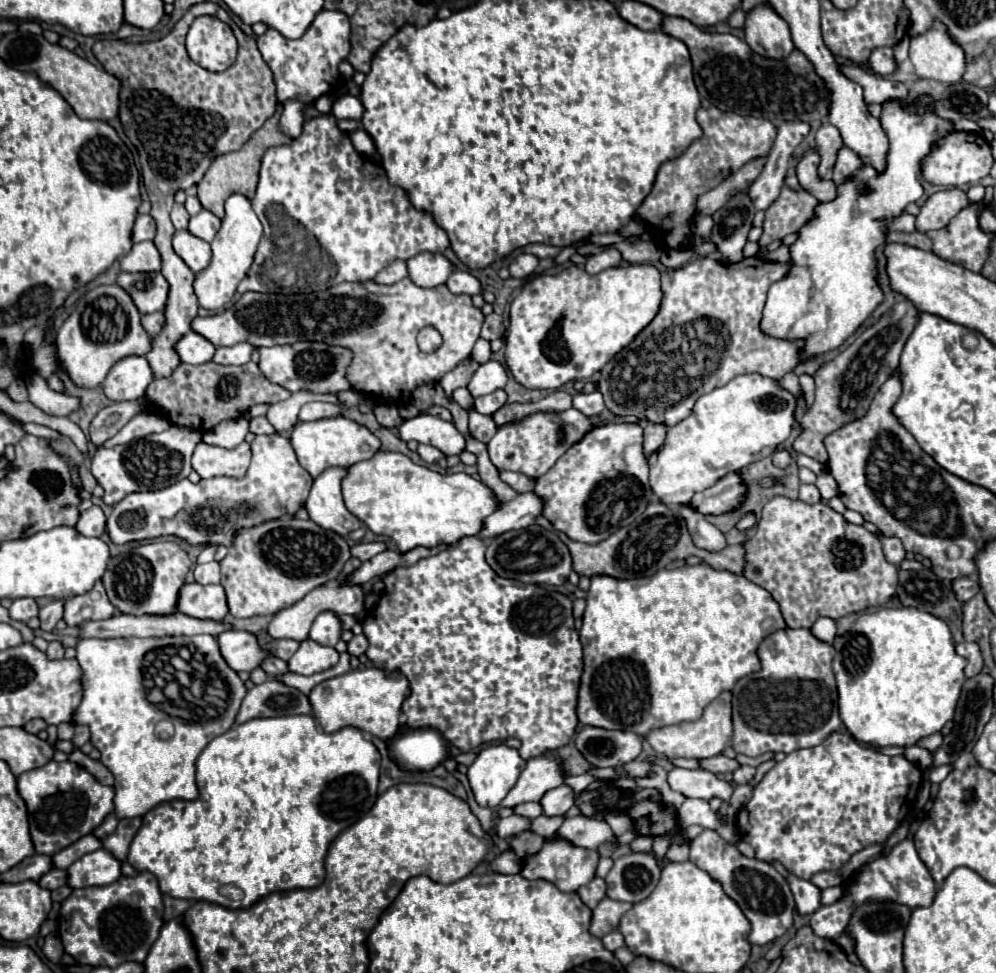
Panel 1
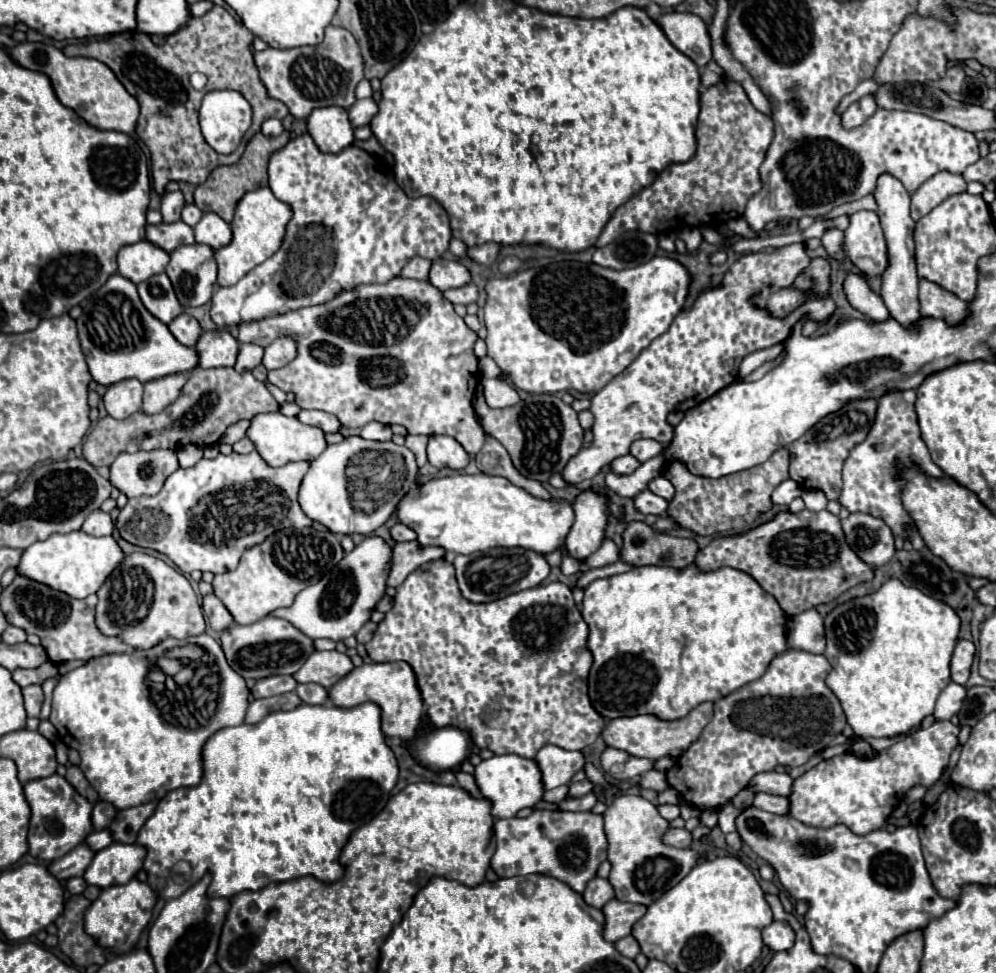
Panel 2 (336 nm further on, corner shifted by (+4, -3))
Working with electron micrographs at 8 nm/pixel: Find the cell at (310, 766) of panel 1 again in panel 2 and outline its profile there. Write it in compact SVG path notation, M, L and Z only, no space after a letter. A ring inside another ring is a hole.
M374 702L354 708L302 704L288 712L268 714L258 724L222 728L204 744L202 760L202 782L194 788L168 792L136 840L138 846L146 848L144 870L148 882L166 900L184 894L204 874L212 876L210 898L230 898L244 890L260 890L274 880L282 882L302 876L314 876L324 884L338 882L342 878L342 866L338 864L342 846L358 826L370 822L386 806L398 778L398 764L384 742L380 708ZM178 862L190 864L190 878L174 874Z

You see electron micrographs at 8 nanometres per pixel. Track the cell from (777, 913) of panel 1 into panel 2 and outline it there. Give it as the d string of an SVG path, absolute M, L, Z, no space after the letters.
M774 920L768 928L762 930L762 940L774 952L788 950L794 944L794 930L790 928L788 922Z

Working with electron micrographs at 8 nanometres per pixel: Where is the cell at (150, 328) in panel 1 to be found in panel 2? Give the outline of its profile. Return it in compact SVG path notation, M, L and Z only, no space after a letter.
M182 312L178 318L174 318L170 324L168 324L168 330L174 334L174 338L184 344L184 346L194 346L194 342L198 342L200 334L202 334L202 328L200 324L190 318L186 312Z

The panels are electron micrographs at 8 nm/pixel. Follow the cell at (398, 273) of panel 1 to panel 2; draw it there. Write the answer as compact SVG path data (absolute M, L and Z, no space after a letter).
M412 258L400 272L402 278L416 278L416 280L428 280L428 270L430 270L430 260L426 258Z

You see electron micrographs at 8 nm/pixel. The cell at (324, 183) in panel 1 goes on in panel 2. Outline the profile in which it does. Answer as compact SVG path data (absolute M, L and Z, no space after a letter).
M308 132L296 136L296 138L290 140L284 148L280 148L278 152L274 152L274 154L270 156L270 164L268 164L268 186L270 186L272 194L274 194L278 200L286 202L286 204L292 208L292 220L286 224L284 242L282 242L280 250L272 256L274 262L276 262L276 258L280 260L280 266L270 266L270 264L258 266L258 268L254 268L252 272L248 272L236 286L218 288L216 294L212 296L212 310L210 310L212 320L216 322L218 328L232 326L232 324L236 326L236 324L242 322L240 310L242 310L242 306L244 306L244 302L246 302L246 296L250 296L260 284L278 284L280 290L282 290L284 296L286 296L282 310L298 310L298 308L304 308L304 306L314 306L314 304L328 302L328 300L334 298L336 294L340 294L340 292L344 292L344 290L350 290L350 288L356 288L356 286L360 286L360 284L386 284L386 282L390 282L392 278L396 278L396 276L400 274L402 266L404 266L410 258L414 258L414 256L422 256L422 258L428 258L428 260L440 258L440 256L448 250L448 244L450 244L450 238L452 238L452 234L450 234L450 224L448 224L448 214L446 214L446 210L442 208L442 204L440 204L438 200L434 200L432 196L408 198L408 196L404 194L404 190L396 184L396 180L394 180L394 170L392 170L384 160L380 162L378 158L370 156L368 152L364 152L362 148L356 148L356 146L348 146L348 148L344 148L344 150L338 152L338 154L324 154L324 152L318 150L318 146L314 144L314 140L312 140L312 136L310 136Z

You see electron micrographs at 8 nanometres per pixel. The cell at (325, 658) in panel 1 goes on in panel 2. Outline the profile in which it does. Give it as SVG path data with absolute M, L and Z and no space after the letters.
M336 650L332 652L312 652L310 658L304 662L304 666L294 674L296 682L316 682L324 688L330 688L336 684L342 676L346 676L352 670L352 662L346 654L340 654Z

